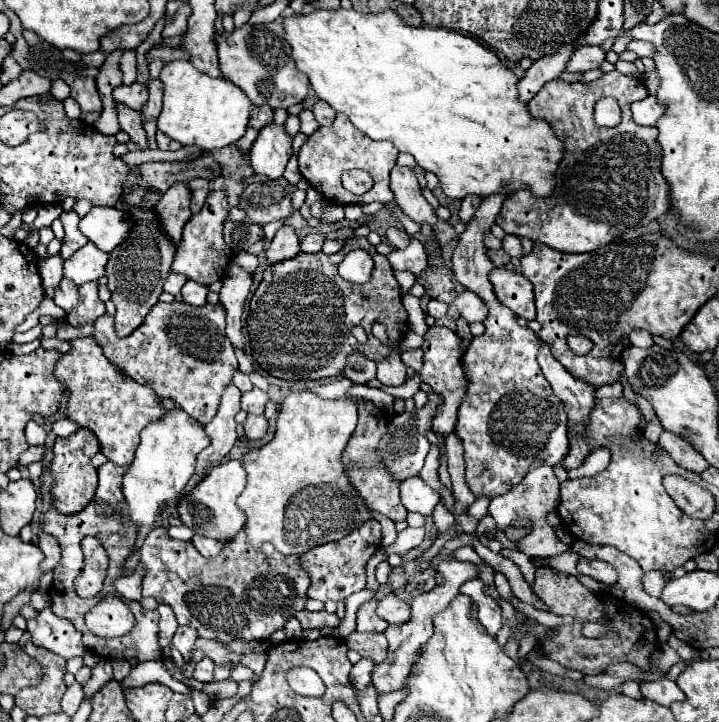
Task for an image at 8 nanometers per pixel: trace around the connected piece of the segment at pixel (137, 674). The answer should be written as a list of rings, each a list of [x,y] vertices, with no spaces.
[[[147,661],[147,663],[139,663],[131,669],[129,677],[125,677],[123,681],[119,681],[121,689],[133,689],[139,685],[147,685],[147,683],[163,683],[167,687],[171,687],[175,693],[183,693],[193,697],[189,685],[185,685],[183,681],[177,681],[171,677],[171,673],[165,669],[165,665],[161,661]]]

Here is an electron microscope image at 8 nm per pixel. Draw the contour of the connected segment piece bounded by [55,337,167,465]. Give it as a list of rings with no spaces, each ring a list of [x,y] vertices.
[[[77,337],[71,339],[69,345],[71,351],[63,353],[55,365],[55,377],[69,393],[61,415],[75,421],[79,427],[91,429],[101,443],[101,453],[109,461],[115,465],[129,465],[139,445],[139,433],[149,423],[159,421],[167,409],[149,385],[131,381],[131,377],[107,361],[93,337]]]

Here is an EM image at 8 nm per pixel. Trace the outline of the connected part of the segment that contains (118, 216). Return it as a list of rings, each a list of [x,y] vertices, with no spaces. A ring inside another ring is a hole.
[[[91,207],[79,221],[81,233],[101,251],[113,251],[129,233],[129,215],[117,207]]]

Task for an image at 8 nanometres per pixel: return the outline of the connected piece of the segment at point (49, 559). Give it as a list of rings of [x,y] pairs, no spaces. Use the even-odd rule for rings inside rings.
[[[41,533],[39,535],[39,547],[41,547],[41,551],[45,553],[45,559],[43,559],[43,563],[41,563],[41,569],[43,571],[49,571],[49,569],[53,569],[57,563],[59,563],[59,543],[53,539],[53,537],[49,537],[49,533]]]

